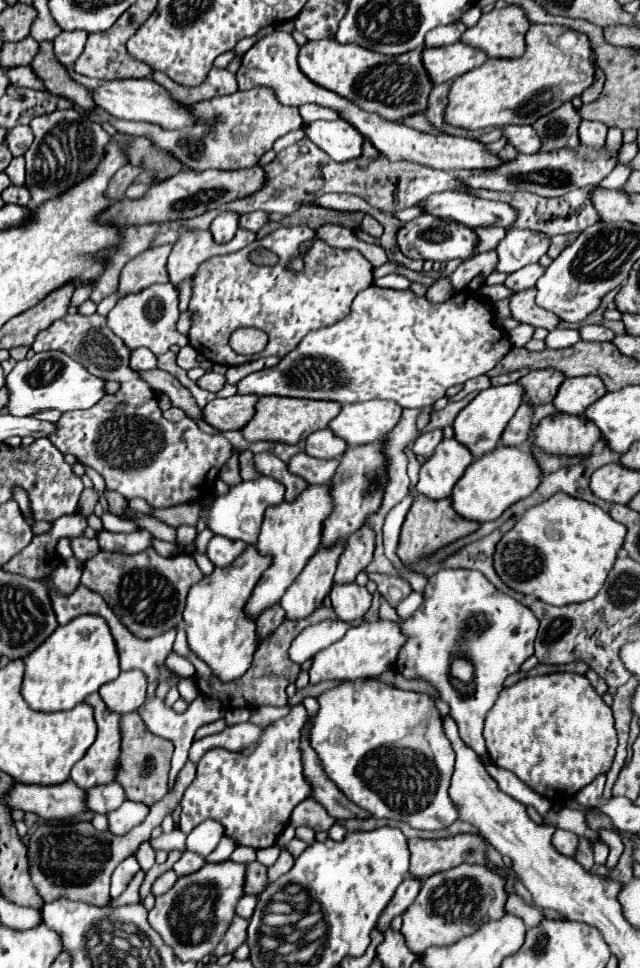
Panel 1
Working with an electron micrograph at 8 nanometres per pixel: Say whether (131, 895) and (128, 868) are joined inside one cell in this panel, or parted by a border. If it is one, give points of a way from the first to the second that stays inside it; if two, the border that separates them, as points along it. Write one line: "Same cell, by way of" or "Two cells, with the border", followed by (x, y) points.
Two cells, with the border (112, 900), (117, 899), (117, 897), (120, 897), (127, 890), (129, 883), (134, 879), (135, 873), (137, 873), (137, 871), (140, 870)

